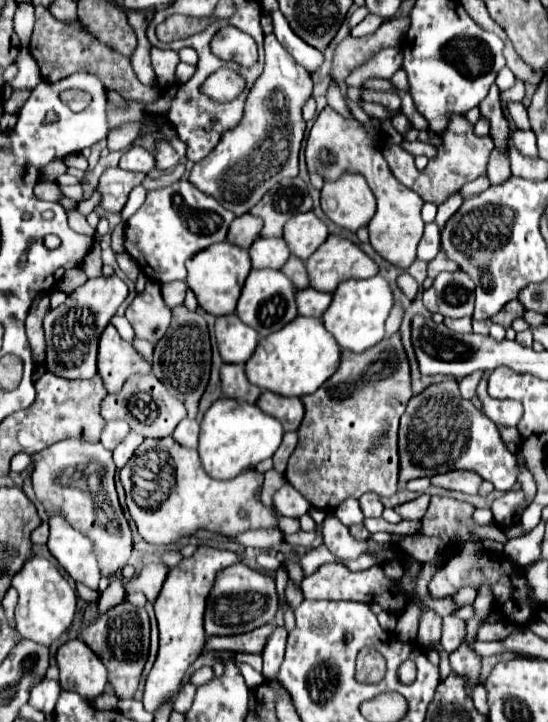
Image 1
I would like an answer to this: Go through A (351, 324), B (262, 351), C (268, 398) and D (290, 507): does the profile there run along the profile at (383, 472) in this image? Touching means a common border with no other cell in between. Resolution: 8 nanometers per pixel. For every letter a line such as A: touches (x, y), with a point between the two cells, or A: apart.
A: touches (363, 350)
B: touches (327, 378)
C: touches (304, 413)
D: touches (300, 492)

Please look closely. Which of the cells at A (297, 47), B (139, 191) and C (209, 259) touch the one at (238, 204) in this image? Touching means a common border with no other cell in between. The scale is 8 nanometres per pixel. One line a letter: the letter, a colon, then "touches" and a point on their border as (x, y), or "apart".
A: touches (290, 54)
B: apart
C: apart

